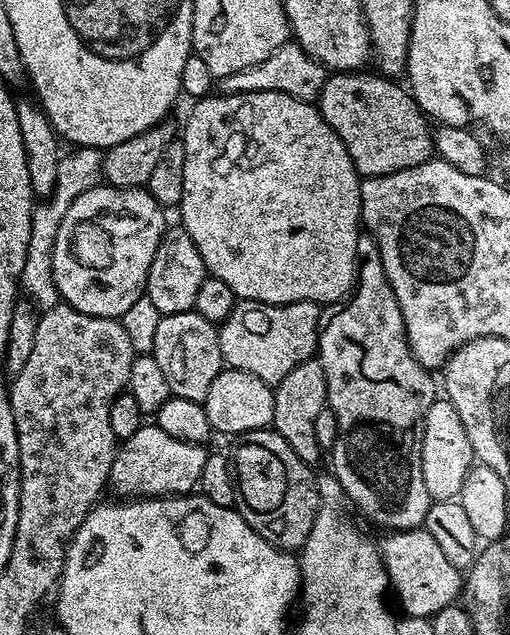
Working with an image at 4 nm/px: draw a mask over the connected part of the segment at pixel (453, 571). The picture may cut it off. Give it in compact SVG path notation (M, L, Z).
M424 527L395 532L386 537L379 544L381 560L385 564L385 573L389 576L392 591L397 591L397 600L402 608L400 611L404 615L432 618L462 595L462 569L447 562L447 554L443 554L439 542L435 542L435 538L431 538Z

